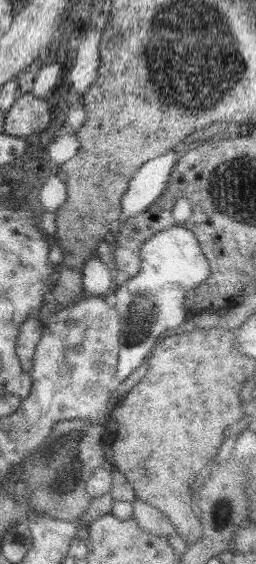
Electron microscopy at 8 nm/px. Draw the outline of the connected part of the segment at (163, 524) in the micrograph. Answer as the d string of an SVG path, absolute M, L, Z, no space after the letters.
M137 498L131 503L133 506L133 519L137 521L137 524L144 532L161 537L177 534L177 528L157 507Z

